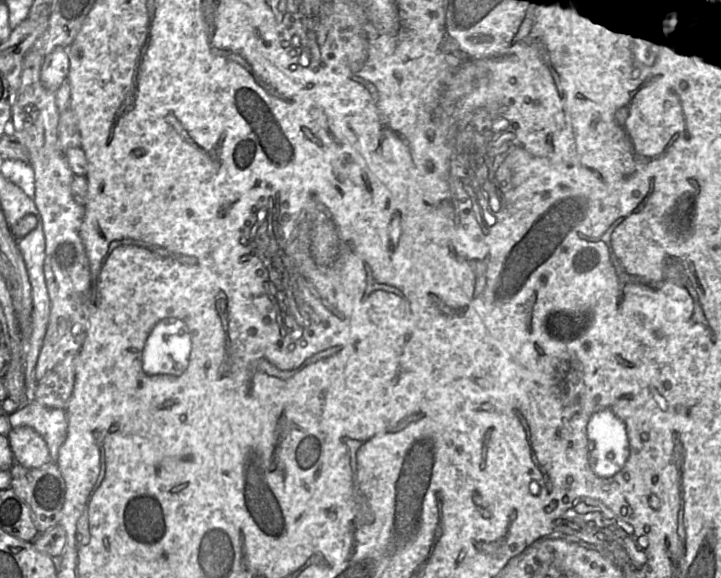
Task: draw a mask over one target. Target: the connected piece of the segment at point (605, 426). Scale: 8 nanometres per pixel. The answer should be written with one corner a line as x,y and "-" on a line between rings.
603,409
597,411
589,419
586,426
588,447
598,449
599,455
603,455
603,465
608,469
608,464
619,460
619,466
624,465
630,454
630,444
624,422
619,419
612,411

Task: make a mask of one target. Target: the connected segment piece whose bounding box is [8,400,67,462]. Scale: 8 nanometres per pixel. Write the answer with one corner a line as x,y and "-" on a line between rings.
31,400
8,417
12,427
28,426
34,429
46,442
51,461
57,460
67,436
65,410
48,408

